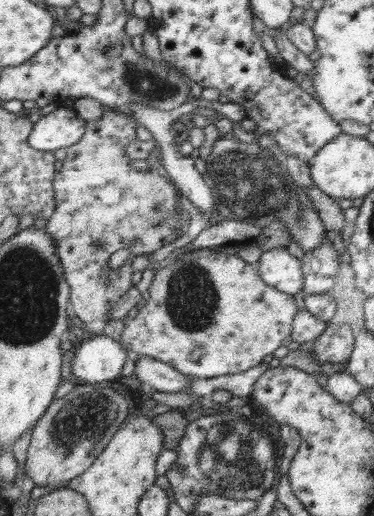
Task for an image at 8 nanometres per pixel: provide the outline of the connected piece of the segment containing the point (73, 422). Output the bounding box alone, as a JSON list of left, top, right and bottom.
[24,383,130,487]

